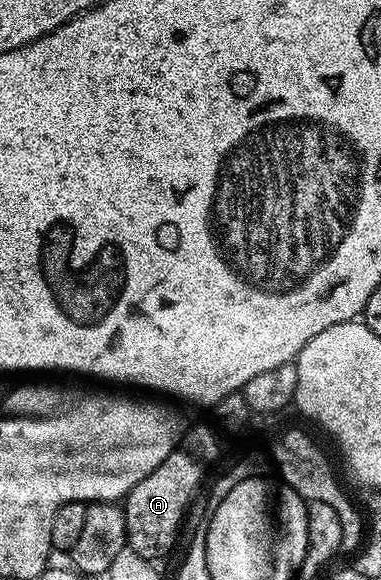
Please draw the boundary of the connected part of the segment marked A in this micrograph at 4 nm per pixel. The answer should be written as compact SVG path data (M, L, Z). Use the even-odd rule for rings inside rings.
M192 423L169 458L165 458L165 462L161 462L161 466L157 466L149 478L141 478L141 482L137 482L137 486L133 486L131 493L125 497L122 510L128 545L147 560L158 561L158 556L165 555L174 546L179 536L179 523L187 512L187 503L194 498L207 467L219 456L220 437L216 429L208 424Z

